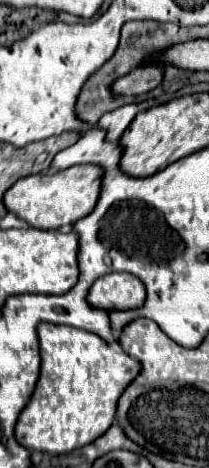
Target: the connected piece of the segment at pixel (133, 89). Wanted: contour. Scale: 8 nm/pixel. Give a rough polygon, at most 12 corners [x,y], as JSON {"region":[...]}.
{"region":[[137,67],[113,83],[119,95],[143,95],[163,81],[163,69]]}

